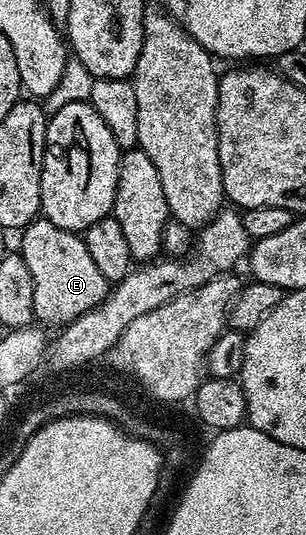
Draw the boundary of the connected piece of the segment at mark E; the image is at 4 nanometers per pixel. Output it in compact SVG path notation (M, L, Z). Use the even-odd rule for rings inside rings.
M37 217L23 228L18 253L26 261L26 269L30 269L30 277L34 281L34 313L41 324L73 323L80 315L92 311L108 298L110 284L106 277L94 266L94 261L86 249L83 238L77 232L58 229L49 219Z

